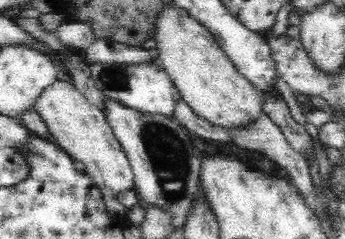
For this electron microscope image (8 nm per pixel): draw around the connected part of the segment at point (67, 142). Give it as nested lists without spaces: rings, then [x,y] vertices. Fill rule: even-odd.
[[[57,80],[45,88],[45,92],[35,102],[35,110],[39,111],[39,115],[47,123],[55,143],[73,160],[79,160],[85,164],[84,172],[100,189],[106,213],[109,216],[121,216],[125,219],[127,208],[123,208],[121,203],[117,202],[115,194],[125,190],[134,190],[135,173],[106,115],[91,106],[91,103],[75,88],[73,83],[62,80]]]

